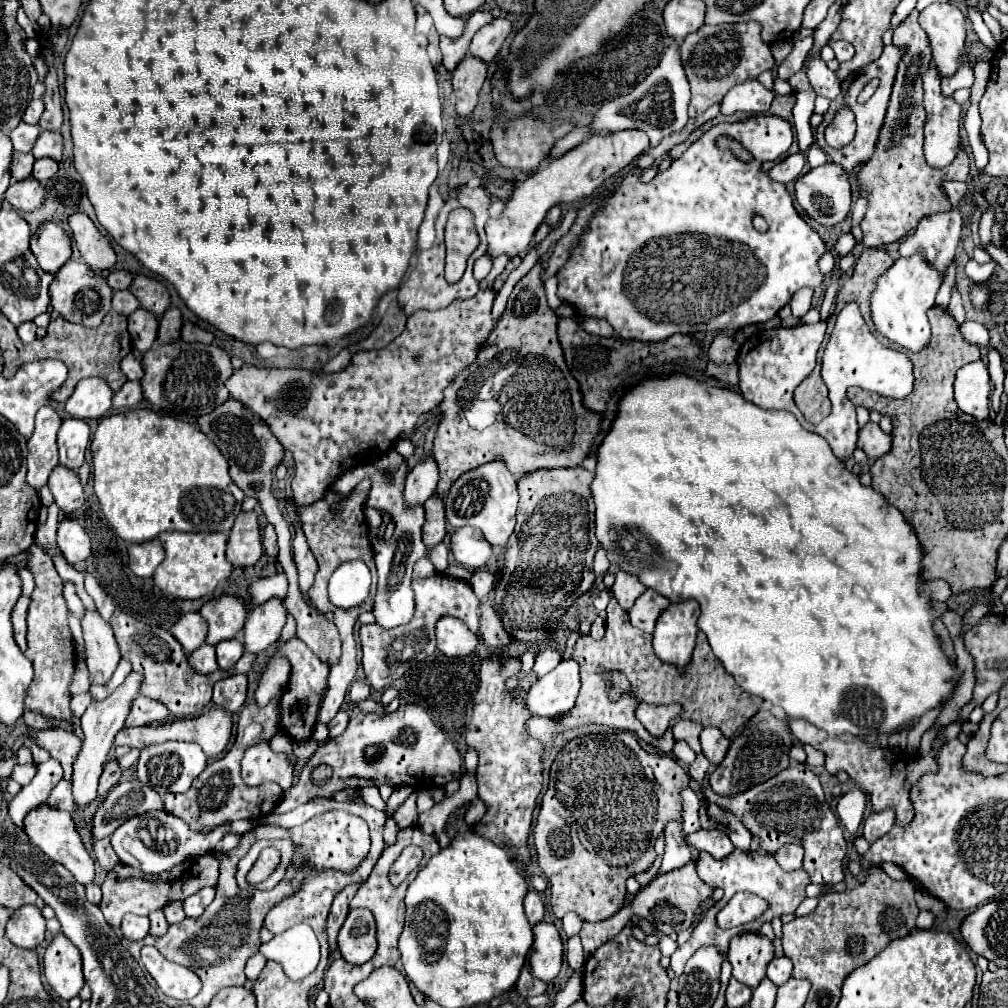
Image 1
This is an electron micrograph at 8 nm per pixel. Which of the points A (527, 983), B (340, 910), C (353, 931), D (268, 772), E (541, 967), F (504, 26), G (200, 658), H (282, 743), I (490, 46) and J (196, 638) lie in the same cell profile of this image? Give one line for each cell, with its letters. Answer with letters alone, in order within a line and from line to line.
A
B
C
D
E
F I
G
H
J

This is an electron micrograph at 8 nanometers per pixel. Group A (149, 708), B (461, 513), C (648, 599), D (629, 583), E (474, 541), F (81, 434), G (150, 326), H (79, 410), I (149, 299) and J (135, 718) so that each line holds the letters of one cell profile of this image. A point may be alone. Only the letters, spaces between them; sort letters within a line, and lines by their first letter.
A J
B
C
D
E
F
G
H
I

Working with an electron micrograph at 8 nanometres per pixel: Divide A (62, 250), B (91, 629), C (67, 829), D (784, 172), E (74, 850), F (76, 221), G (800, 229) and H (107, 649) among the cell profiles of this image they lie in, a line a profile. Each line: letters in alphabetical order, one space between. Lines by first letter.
A
B H
C E
D
F
G

